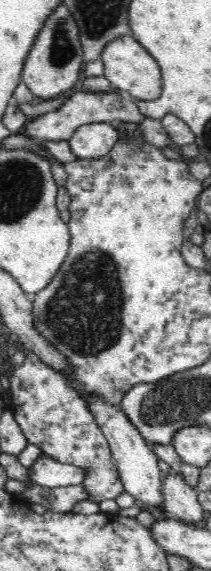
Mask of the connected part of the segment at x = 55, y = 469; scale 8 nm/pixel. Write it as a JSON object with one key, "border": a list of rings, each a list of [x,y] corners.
{"border":[[[41,455],[29,468],[30,481],[48,488],[77,486],[82,482],[82,471],[68,464],[61,464],[46,455]]]}

